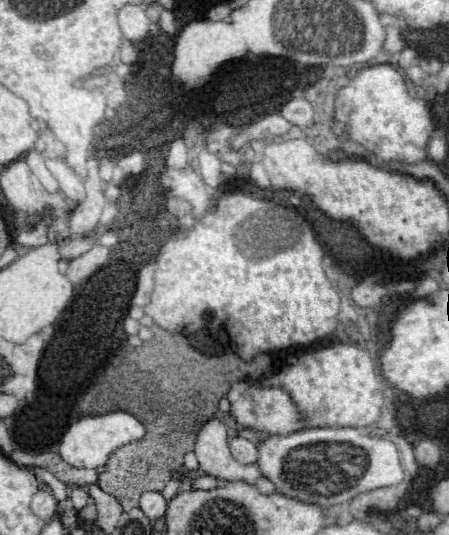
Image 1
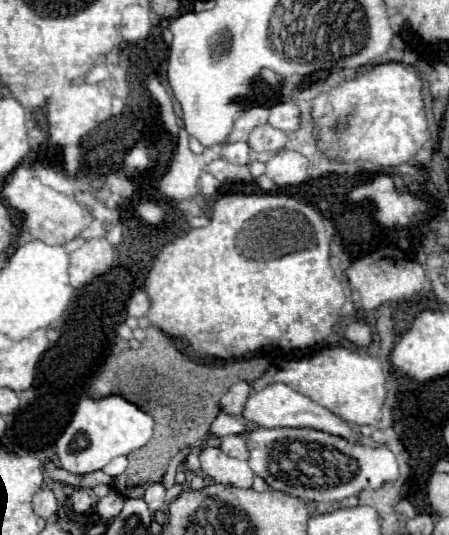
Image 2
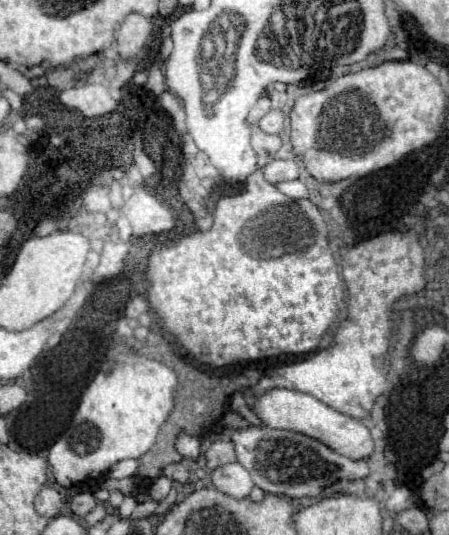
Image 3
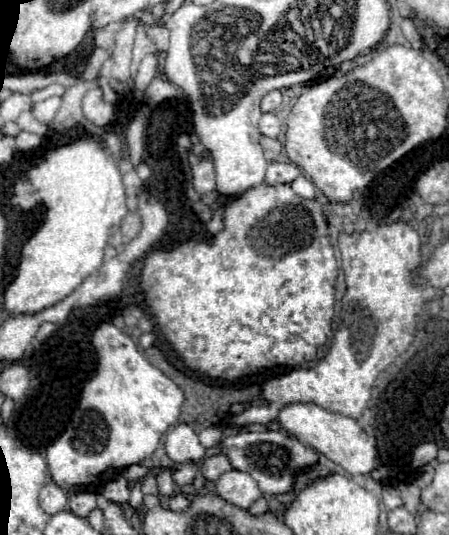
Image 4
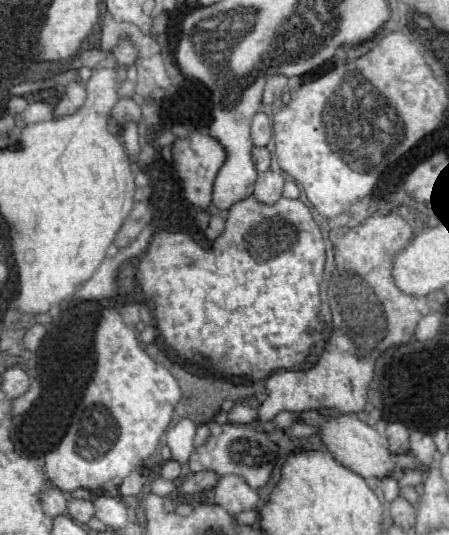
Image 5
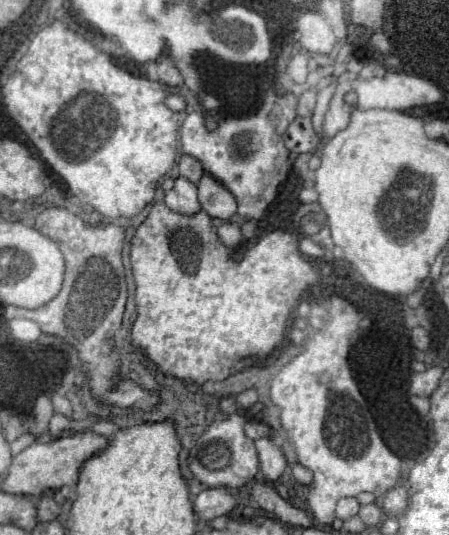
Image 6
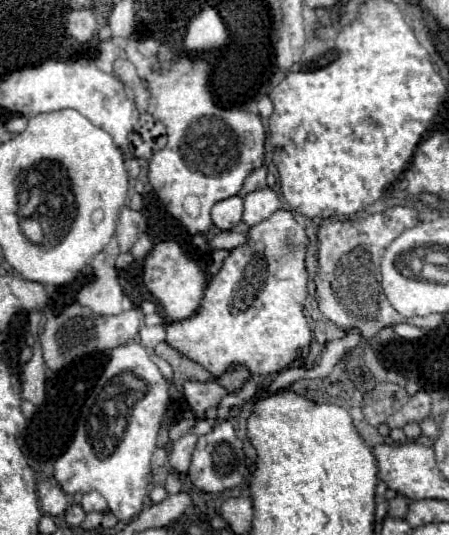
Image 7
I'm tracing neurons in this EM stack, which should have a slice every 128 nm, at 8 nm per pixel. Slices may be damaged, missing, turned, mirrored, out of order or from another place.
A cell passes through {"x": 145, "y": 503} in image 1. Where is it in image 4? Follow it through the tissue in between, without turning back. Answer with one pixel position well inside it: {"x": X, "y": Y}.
{"x": 166, "y": 484}

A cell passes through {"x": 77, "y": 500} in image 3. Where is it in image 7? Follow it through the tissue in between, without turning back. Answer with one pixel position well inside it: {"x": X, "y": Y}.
{"x": 75, "y": 516}

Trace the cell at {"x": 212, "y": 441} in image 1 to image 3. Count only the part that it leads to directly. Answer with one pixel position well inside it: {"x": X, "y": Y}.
{"x": 233, "y": 479}

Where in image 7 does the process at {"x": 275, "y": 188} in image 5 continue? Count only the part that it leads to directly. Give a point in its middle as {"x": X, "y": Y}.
{"x": 261, "y": 204}

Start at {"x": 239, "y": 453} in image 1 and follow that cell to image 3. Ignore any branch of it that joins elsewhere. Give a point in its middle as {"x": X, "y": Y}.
{"x": 222, "y": 452}

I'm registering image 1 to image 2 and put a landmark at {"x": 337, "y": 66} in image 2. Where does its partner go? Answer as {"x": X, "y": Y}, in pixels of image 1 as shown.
{"x": 333, "y": 64}

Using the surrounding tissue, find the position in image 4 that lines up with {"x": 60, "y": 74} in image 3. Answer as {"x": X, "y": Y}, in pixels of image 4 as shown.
{"x": 60, "y": 75}

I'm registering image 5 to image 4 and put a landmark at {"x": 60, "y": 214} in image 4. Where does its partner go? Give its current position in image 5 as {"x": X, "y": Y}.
{"x": 59, "y": 211}

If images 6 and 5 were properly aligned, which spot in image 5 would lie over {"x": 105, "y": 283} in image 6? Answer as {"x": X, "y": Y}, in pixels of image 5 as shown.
{"x": 343, "y": 283}

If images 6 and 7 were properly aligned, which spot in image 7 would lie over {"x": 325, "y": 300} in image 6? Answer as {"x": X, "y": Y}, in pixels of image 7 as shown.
{"x": 123, "y": 300}

